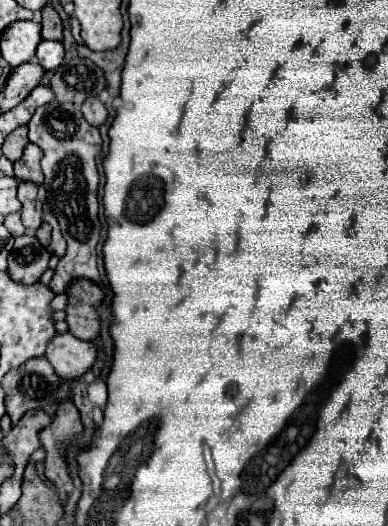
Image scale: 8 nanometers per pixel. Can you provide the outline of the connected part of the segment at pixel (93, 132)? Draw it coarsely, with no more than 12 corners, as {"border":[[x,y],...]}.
{"border":[[75,104],[35,110],[47,204],[67,240],[49,282],[99,282],[101,136]]}

